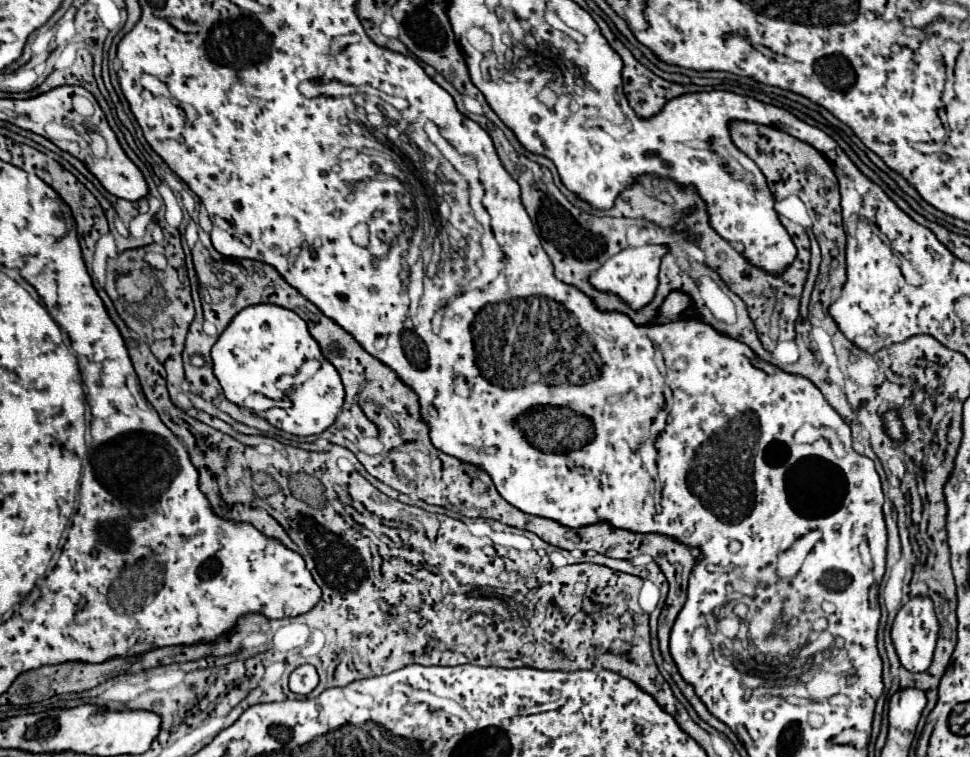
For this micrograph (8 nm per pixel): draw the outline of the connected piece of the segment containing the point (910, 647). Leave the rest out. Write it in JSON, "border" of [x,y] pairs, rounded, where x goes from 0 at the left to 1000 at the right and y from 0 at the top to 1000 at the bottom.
{"border":[[[958,787],[939,790],[927,806],[921,832],[919,832],[919,843],[921,843],[923,859],[927,864],[927,872],[937,888],[954,888],[958,882],[958,877],[962,872],[964,853],[966,853],[966,840],[968,840],[968,824],[966,824],[966,814],[964,814],[962,795],[958,793]]]}

